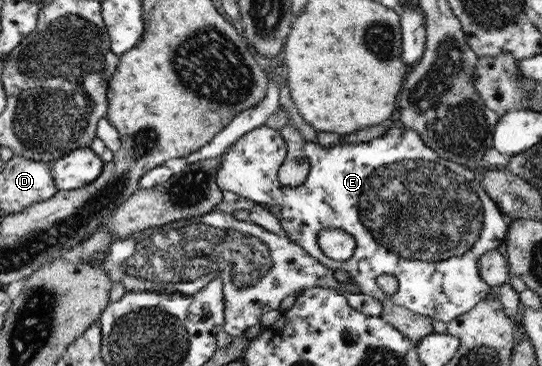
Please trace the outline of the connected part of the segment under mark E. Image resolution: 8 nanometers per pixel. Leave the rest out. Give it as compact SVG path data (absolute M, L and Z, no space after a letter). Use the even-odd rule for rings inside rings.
M390 123L383 137L367 143L343 143L327 149L318 143L306 142L304 151L310 162L306 181L296 187L282 185L277 173L286 159L287 144L278 130L258 127L242 135L222 156L216 172L217 186L222 191L232 191L262 207L266 206L282 225L290 241L298 243L322 265L344 271L363 294L379 300L386 299L387 295L376 283L376 278L383 273L392 273L398 279L397 291L389 295L392 303L444 322L456 319L486 299L491 288L485 286L480 277L479 261L486 251L503 249L510 219L484 191L479 171L442 159L425 145L416 131L399 129ZM324 228L344 230L354 236L357 249L354 249L350 259L334 261L322 253L318 232Z

